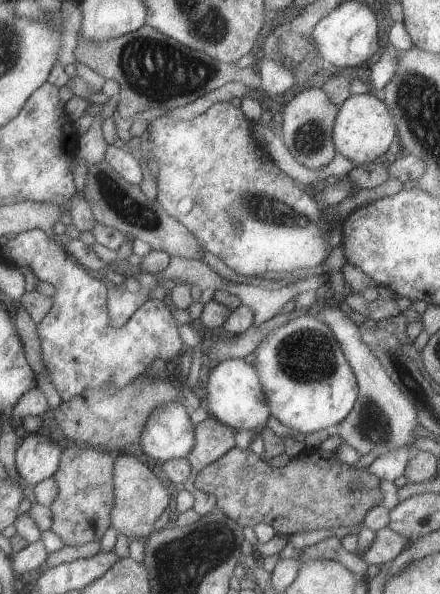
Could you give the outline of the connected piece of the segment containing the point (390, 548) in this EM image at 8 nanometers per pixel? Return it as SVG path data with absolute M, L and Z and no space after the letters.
M385 526L375 532L366 552L360 553L360 558L367 565L381 565L390 562L405 547L407 540Z

